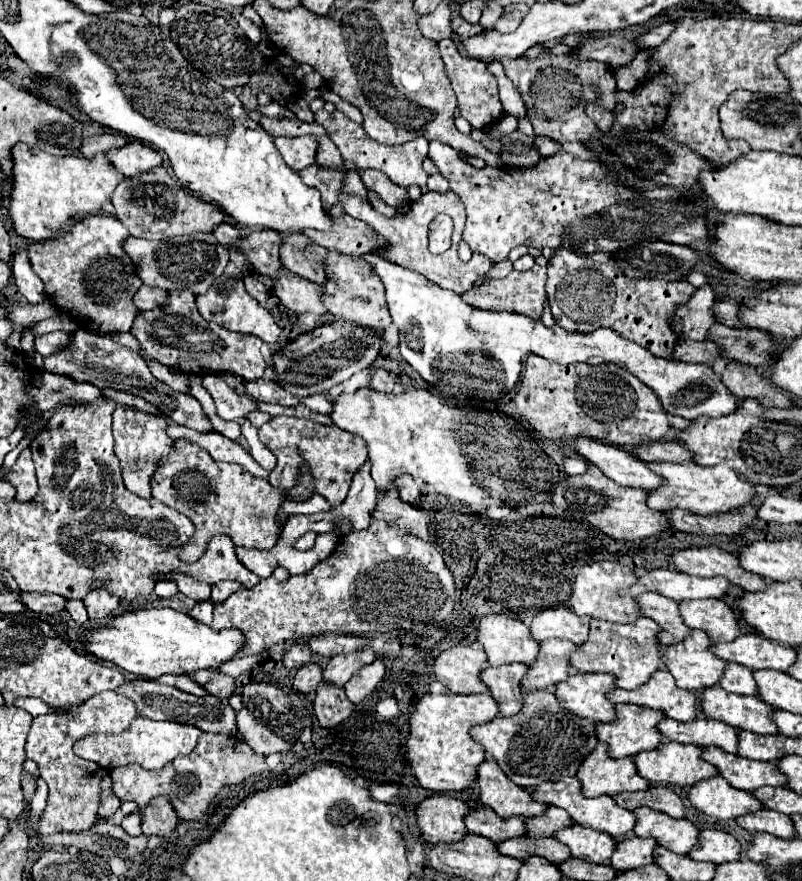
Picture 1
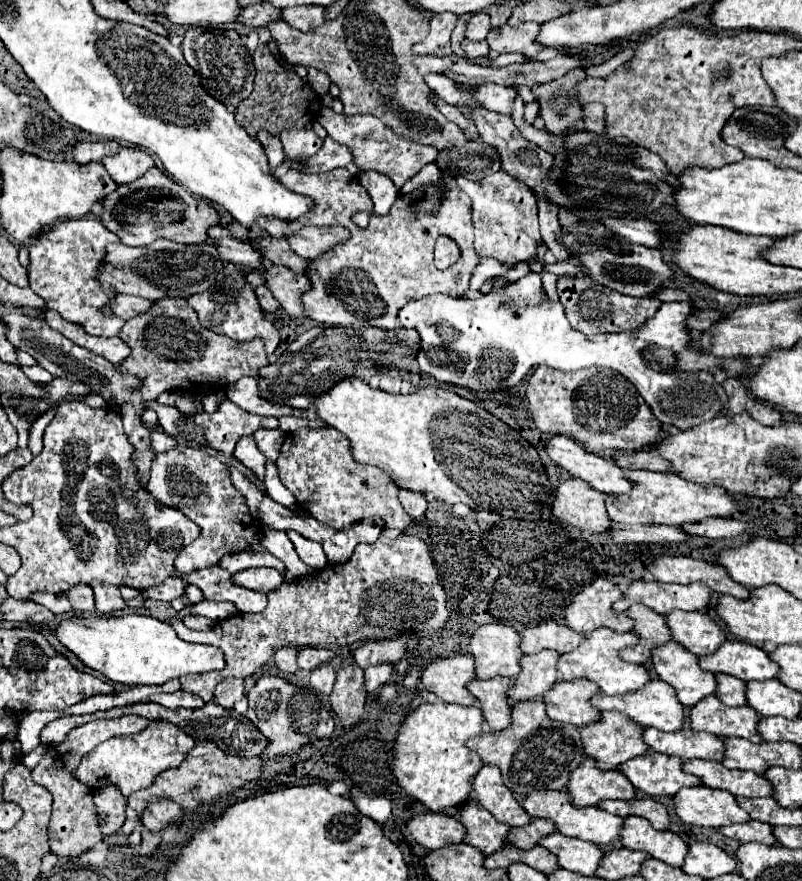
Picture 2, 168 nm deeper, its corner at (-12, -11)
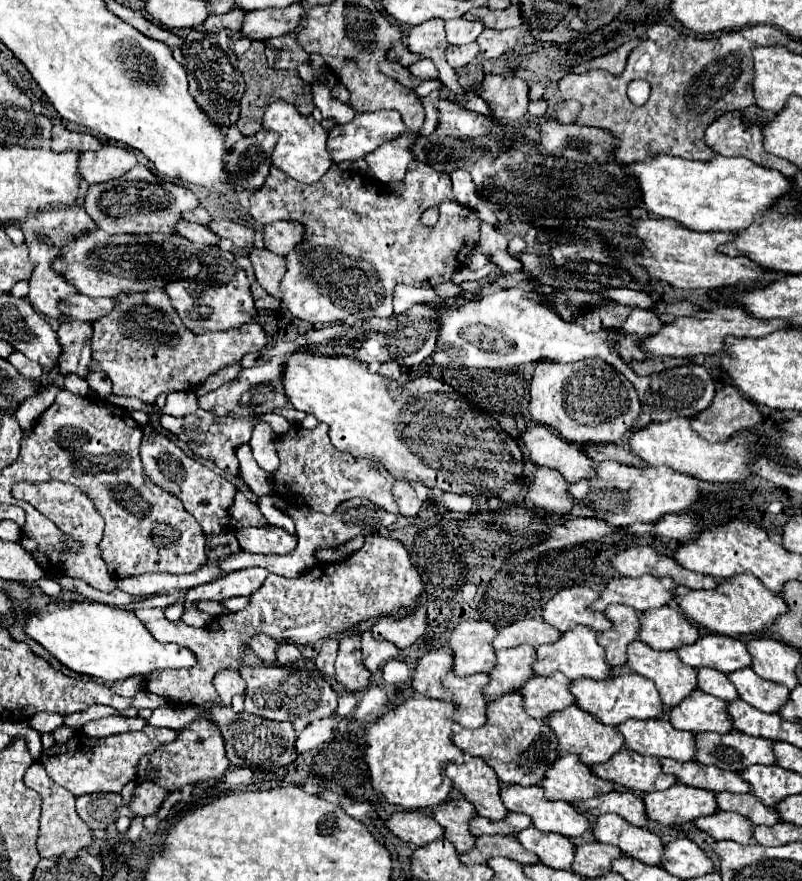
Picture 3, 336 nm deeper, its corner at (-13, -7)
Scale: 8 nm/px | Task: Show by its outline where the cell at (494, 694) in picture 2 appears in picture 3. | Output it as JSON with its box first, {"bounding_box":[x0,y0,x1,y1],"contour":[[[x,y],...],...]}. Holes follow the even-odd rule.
{"bounding_box":[444,673,490,729],"contour":[[[478,673],[470,677],[448,675],[444,679],[444,687],[448,687],[454,695],[454,703],[458,703],[458,713],[454,719],[466,729],[478,729],[486,723],[486,707],[488,699],[484,695],[484,687],[490,683],[488,673]]]}

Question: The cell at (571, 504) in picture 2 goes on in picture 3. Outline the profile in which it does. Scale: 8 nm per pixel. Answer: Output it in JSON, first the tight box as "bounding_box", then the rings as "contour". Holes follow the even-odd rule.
{"bounding_box":[528,467,576,515],"contour":[[[540,467],[538,473],[530,479],[528,487],[532,503],[540,509],[552,511],[556,515],[568,515],[576,507],[574,497],[568,493],[570,483],[566,483],[566,479],[562,479],[562,475],[558,475],[554,469]]]}

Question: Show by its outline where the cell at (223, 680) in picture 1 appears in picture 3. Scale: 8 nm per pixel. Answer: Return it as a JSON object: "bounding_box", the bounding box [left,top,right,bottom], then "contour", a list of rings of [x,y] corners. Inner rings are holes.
{"bounding_box":[214,669,246,705],"contour":[[[232,669],[218,671],[216,677],[214,677],[214,687],[216,687],[218,695],[220,695],[222,705],[230,705],[230,701],[232,701],[234,695],[246,691],[244,679],[240,677],[238,671],[232,671]]]}

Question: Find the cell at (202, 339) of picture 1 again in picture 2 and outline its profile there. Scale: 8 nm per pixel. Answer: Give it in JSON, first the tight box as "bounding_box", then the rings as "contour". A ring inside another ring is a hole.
{"bounding_box":[115,297,267,485],"contour":[[[165,297],[153,303],[153,307],[133,319],[129,319],[119,337],[131,347],[131,355],[115,365],[119,373],[129,373],[141,379],[139,387],[133,387],[131,397],[119,405],[121,419],[125,425],[125,433],[129,441],[135,445],[135,465],[139,469],[139,479],[143,485],[149,481],[149,463],[155,453],[149,449],[149,429],[139,423],[139,413],[145,409],[147,397],[157,397],[163,391],[187,391],[191,395],[207,395],[223,391],[227,385],[235,383],[239,377],[257,379],[259,367],[267,363],[265,349],[261,339],[253,341],[233,341],[225,335],[217,335],[213,331],[205,331],[201,323],[197,323],[195,311],[189,307],[185,299]]]}

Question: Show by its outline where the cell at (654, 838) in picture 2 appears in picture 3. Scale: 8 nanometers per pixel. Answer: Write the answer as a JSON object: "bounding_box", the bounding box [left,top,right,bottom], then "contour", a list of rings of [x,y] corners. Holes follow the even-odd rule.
{"bounding_box":[592,813,664,865],"contour":[[[606,813],[596,817],[592,831],[600,843],[616,845],[626,855],[640,859],[642,863],[662,865],[662,851],[664,851],[662,839],[650,833],[648,829],[626,823],[626,819],[622,819],[620,815]]]}

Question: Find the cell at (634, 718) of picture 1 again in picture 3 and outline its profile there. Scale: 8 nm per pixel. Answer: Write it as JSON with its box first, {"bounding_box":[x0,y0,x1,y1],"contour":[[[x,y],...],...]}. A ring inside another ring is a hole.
{"bounding_box":[550,705,624,765],"contour":[[[578,705],[568,707],[566,711],[558,711],[550,715],[550,727],[556,731],[560,743],[558,749],[562,753],[572,753],[578,755],[586,765],[598,765],[610,761],[616,751],[624,749],[624,739],[614,725],[604,725],[598,717],[590,715],[588,711],[582,711]]]}

